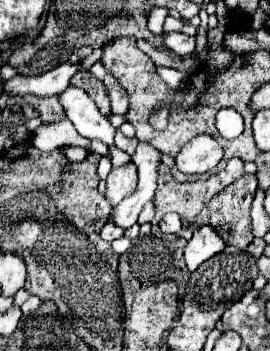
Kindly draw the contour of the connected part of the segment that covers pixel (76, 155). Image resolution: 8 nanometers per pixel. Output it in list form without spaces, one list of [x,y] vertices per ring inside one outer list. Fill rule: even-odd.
[[[65,145],[61,148],[67,155],[67,159],[71,159],[71,161],[82,161],[89,154],[89,151],[82,147]]]

